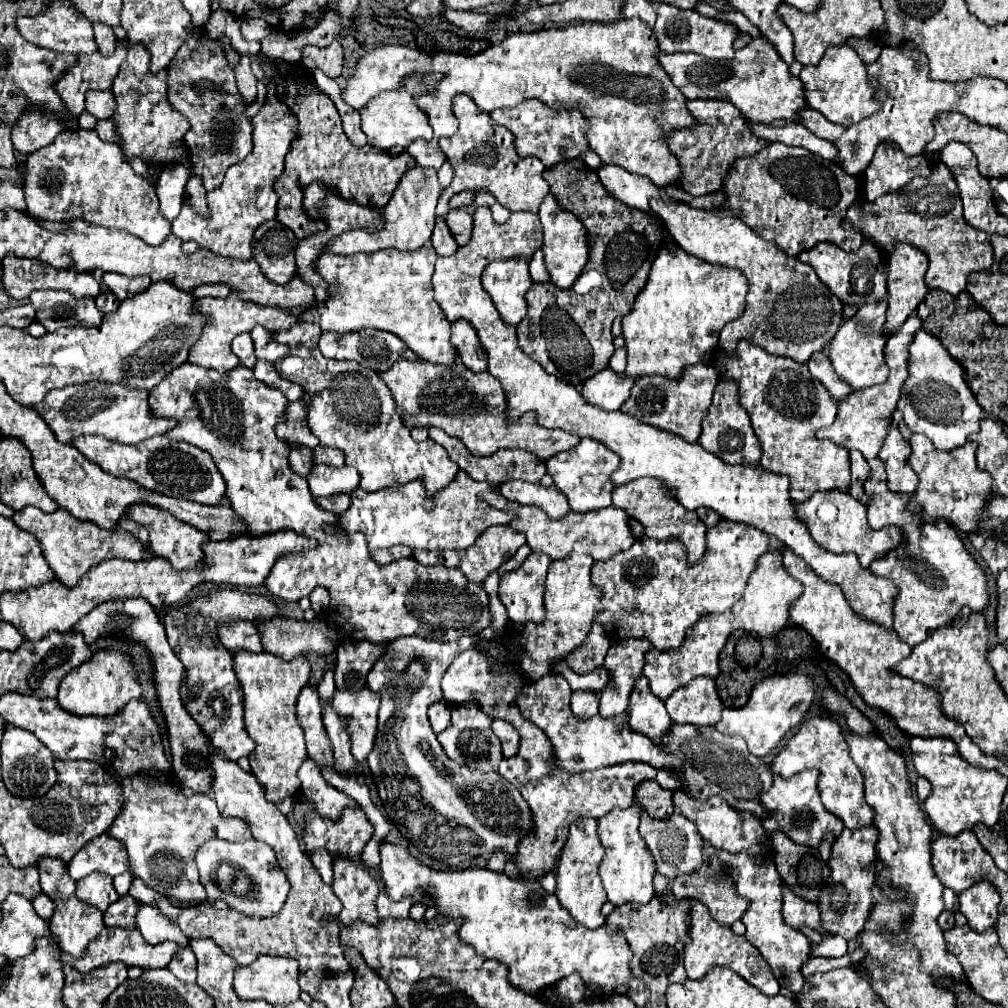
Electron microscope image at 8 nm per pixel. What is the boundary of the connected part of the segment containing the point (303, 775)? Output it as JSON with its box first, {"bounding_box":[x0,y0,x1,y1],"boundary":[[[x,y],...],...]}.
{"bounding_box":[299,760,359,822],"boundary":[[[313,760],[303,762],[303,766],[299,768],[299,780],[301,780],[303,798],[313,802],[317,814],[321,814],[333,822],[339,820],[339,816],[345,808],[359,806],[353,798],[345,796],[343,792],[339,792],[331,784],[327,784],[321,776],[321,770],[313,764]]]}

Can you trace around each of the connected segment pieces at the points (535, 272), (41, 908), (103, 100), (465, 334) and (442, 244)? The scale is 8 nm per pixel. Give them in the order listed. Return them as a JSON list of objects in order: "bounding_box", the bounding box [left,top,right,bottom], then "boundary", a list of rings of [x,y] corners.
[{"bounding_box":[529,248,549,282],"boundary":[[[539,248],[539,252],[535,252],[535,256],[529,262],[529,270],[531,270],[531,278],[533,282],[549,282],[549,272],[545,268],[543,262],[543,250]]]},{"bounding_box":[31,894,53,920],"boundary":[[[45,894],[35,896],[35,900],[31,900],[31,904],[33,904],[35,912],[37,912],[39,916],[43,916],[45,920],[49,920],[49,918],[53,916],[53,902],[51,902]]]},{"bounding_box":[85,90,115,120],"boundary":[[[89,90],[85,112],[93,114],[97,120],[107,120],[115,112],[115,96],[111,90]]]},{"bounding_box":[451,320,487,372],"boundary":[[[457,320],[451,326],[451,344],[457,348],[457,356],[467,368],[473,372],[487,370],[487,352],[483,352],[479,336],[475,336],[475,328],[471,328],[467,320]]]},{"bounding_box":[431,218,457,256],"boundary":[[[437,218],[431,240],[433,240],[433,248],[437,250],[439,256],[451,256],[451,254],[455,254],[457,242],[453,240],[453,236],[451,236],[451,232],[449,232],[449,226],[445,224],[443,218]]]}]

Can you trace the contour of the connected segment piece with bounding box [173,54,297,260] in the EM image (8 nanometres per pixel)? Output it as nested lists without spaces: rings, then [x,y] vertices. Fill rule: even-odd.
[[[259,54],[259,66],[265,70],[269,78],[269,92],[263,108],[251,118],[251,124],[253,124],[251,154],[227,170],[225,180],[219,188],[207,192],[209,216],[199,216],[197,212],[191,210],[189,204],[183,204],[181,214],[173,220],[173,234],[177,238],[193,240],[201,248],[207,248],[221,256],[231,256],[235,260],[251,258],[253,230],[259,224],[275,218],[277,214],[275,212],[277,194],[273,190],[273,182],[283,172],[283,160],[285,160],[285,154],[291,150],[291,142],[295,140],[295,126],[297,126],[297,118],[289,112],[287,104],[279,102],[275,92],[275,70],[277,68],[283,70],[283,62],[275,60],[269,64],[269,60]]]

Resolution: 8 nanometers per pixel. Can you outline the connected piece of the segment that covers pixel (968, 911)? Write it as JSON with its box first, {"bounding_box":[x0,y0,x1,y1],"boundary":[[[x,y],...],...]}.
{"bounding_box":[959,880,1001,932],"boundary":[[[981,880],[959,894],[959,910],[967,916],[969,926],[975,932],[983,932],[997,924],[999,900],[1001,898],[995,886],[987,880]]]}

